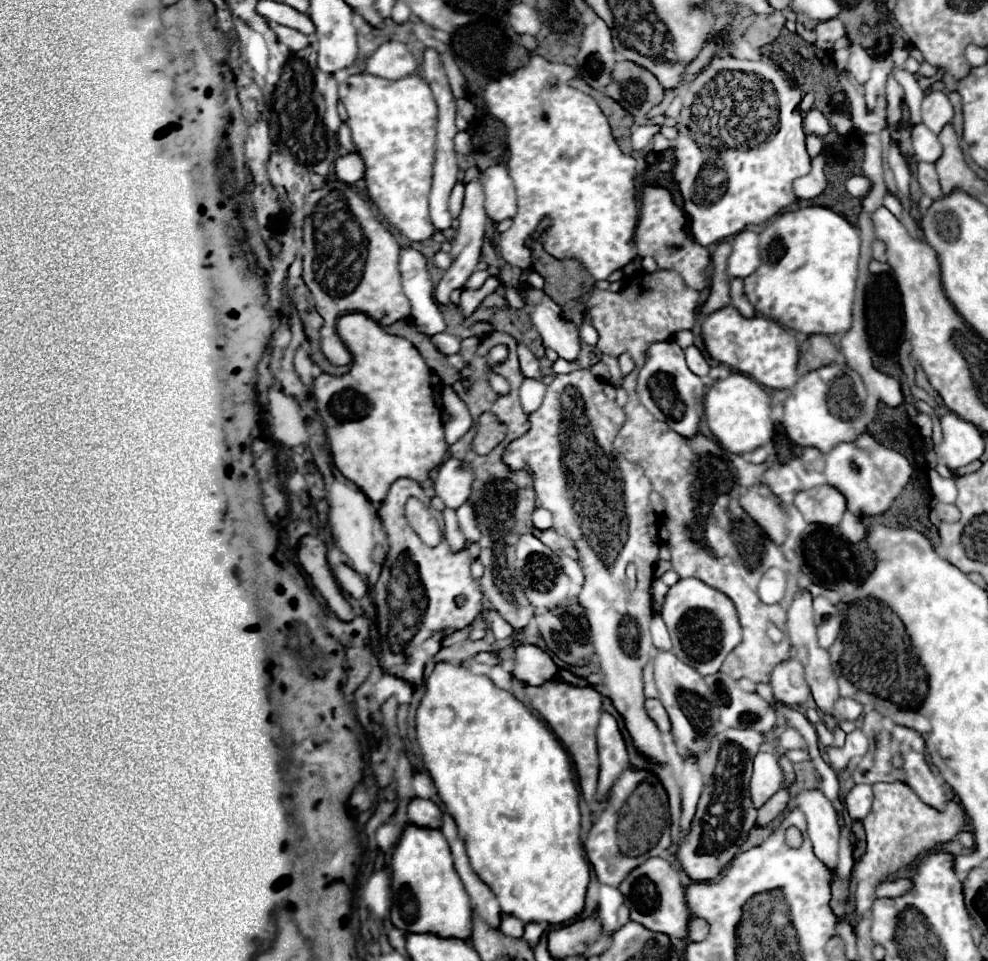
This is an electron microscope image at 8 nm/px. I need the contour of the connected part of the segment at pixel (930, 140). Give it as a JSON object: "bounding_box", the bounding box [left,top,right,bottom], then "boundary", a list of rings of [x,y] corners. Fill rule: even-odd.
{"bounding_box":[911,124,943,164],"boundary":[[[923,124],[913,126],[913,130],[911,130],[911,142],[913,142],[915,158],[919,162],[931,162],[931,164],[935,164],[941,158],[941,154],[943,154],[943,148],[941,148],[937,136],[931,130],[927,130],[927,126],[923,126]]]}

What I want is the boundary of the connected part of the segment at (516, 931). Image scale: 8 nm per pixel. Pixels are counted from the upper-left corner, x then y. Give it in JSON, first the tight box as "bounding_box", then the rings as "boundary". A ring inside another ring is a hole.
{"bounding_box":[501,916,525,938],"boundary":[[[501,916],[501,932],[505,936],[511,936],[511,938],[521,938],[523,936],[523,930],[525,930],[525,924],[515,918],[515,916]]]}

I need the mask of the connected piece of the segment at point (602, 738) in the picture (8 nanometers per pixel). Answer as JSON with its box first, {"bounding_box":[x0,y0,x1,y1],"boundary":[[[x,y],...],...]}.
{"bounding_box":[597,714,629,794],"boundary":[[[601,714],[601,722],[597,728],[597,746],[599,746],[599,794],[607,794],[613,786],[615,778],[629,766],[629,754],[625,738],[619,730],[617,720],[609,714]]]}

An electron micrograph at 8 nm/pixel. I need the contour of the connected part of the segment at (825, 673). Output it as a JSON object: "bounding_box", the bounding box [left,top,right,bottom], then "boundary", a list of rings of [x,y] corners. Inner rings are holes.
{"bounding_box":[787,586,839,712],"boundary":[[[799,586],[795,596],[793,596],[793,602],[787,610],[787,634],[791,638],[791,644],[793,644],[793,650],[795,650],[795,656],[797,660],[803,664],[805,668],[805,678],[811,686],[811,692],[813,692],[813,698],[817,702],[817,706],[823,710],[823,712],[833,712],[833,704],[835,700],[839,698],[839,688],[837,688],[837,678],[831,670],[831,660],[829,660],[829,654],[827,650],[819,648],[817,644],[817,634],[815,634],[815,624],[813,624],[813,596],[807,588]]]}

